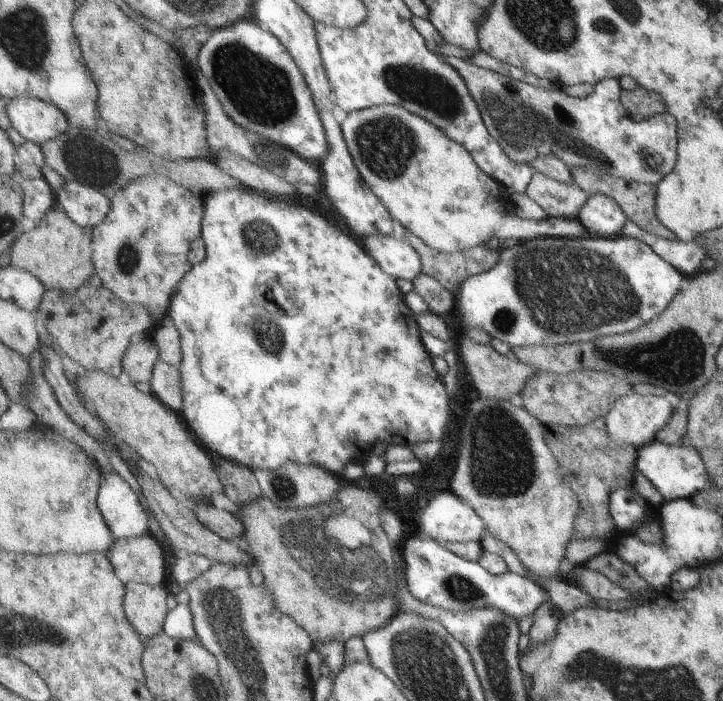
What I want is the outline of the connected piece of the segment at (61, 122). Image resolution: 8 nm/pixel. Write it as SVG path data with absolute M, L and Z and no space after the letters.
M30 97L8 100L12 126L26 139L44 145L69 133L68 116L54 104Z

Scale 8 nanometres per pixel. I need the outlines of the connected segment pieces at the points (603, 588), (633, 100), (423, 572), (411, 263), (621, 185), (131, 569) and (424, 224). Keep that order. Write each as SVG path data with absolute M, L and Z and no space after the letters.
M580 565L579 569L574 569L571 582L568 583L572 583L592 598L600 600L626 600L628 598L626 590L622 590L622 587L608 580L606 576L587 569L585 565Z
M637 86L634 90L622 90L620 102L632 116L642 116L643 119L666 113L660 93L644 90L642 86Z
M432 538L404 539L399 546L404 564L406 580L405 586L411 596L421 603L425 603L450 612L465 612L474 608L498 608L506 616L512 616L516 624L520 624L523 617L530 617L535 613L544 600L551 597L542 586L534 584L532 580L508 571L495 575L484 569L478 562L465 560L452 553L445 544Z
M368 236L362 240L366 252L386 274L413 282L422 274L422 260L410 242L394 236Z
M574 166L570 168L574 183L584 191L588 196L594 194L606 194L610 198L614 198L614 202L622 208L624 215L630 222L636 224L643 232L654 234L668 238L670 240L678 240L676 234L672 234L656 216L656 185L644 184L644 182L626 181L625 179L618 179L607 173L597 173L592 168L582 168L582 166Z
M153 536L118 539L106 554L126 584L138 582L162 586L170 583L168 556L164 546Z
M384 104L372 106L368 110L356 110L348 113L340 126L348 152L351 152L356 170L363 178L364 184L371 188L387 208L392 218L436 252L464 252L482 244L488 244L490 238L496 237L504 246L527 241L535 237L581 238L590 236L588 230L577 220L547 217L542 220L523 220L514 214L510 196L504 198L504 188L498 188L494 178L479 168L475 158L459 142L446 136L432 122L408 112L402 106Z

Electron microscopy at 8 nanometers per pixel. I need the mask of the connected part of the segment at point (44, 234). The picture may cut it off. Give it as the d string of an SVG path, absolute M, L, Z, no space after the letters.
M60 205L37 224L33 230L24 232L11 248L12 264L38 276L48 290L78 290L89 282L96 272L92 254L94 230L76 224Z

